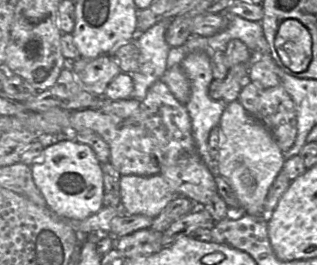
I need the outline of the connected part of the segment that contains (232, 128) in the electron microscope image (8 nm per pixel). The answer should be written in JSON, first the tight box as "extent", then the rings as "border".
{"extent":[218,100,285,216],"border":[[[238,100],[226,104],[219,127],[221,141],[218,174],[232,187],[245,214],[267,216],[264,205],[271,185],[282,170],[285,161],[283,152],[269,129],[255,119]]]}

